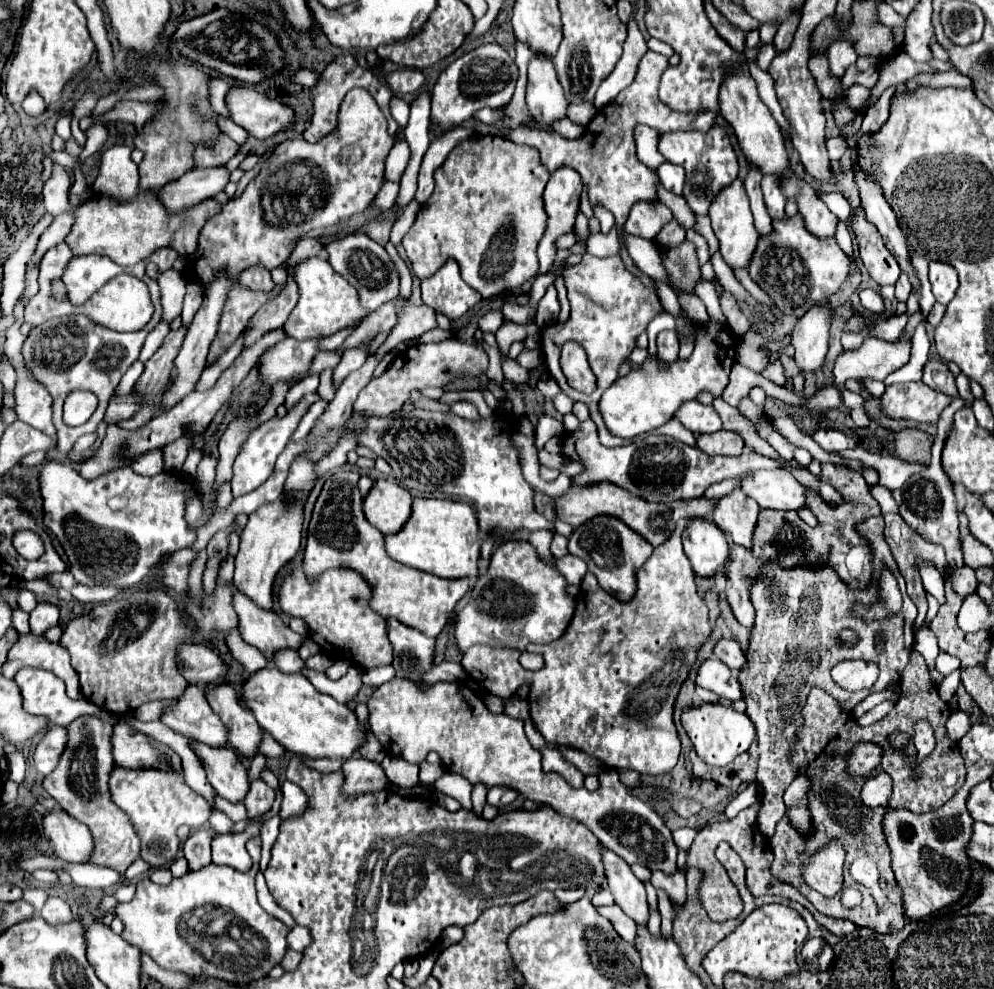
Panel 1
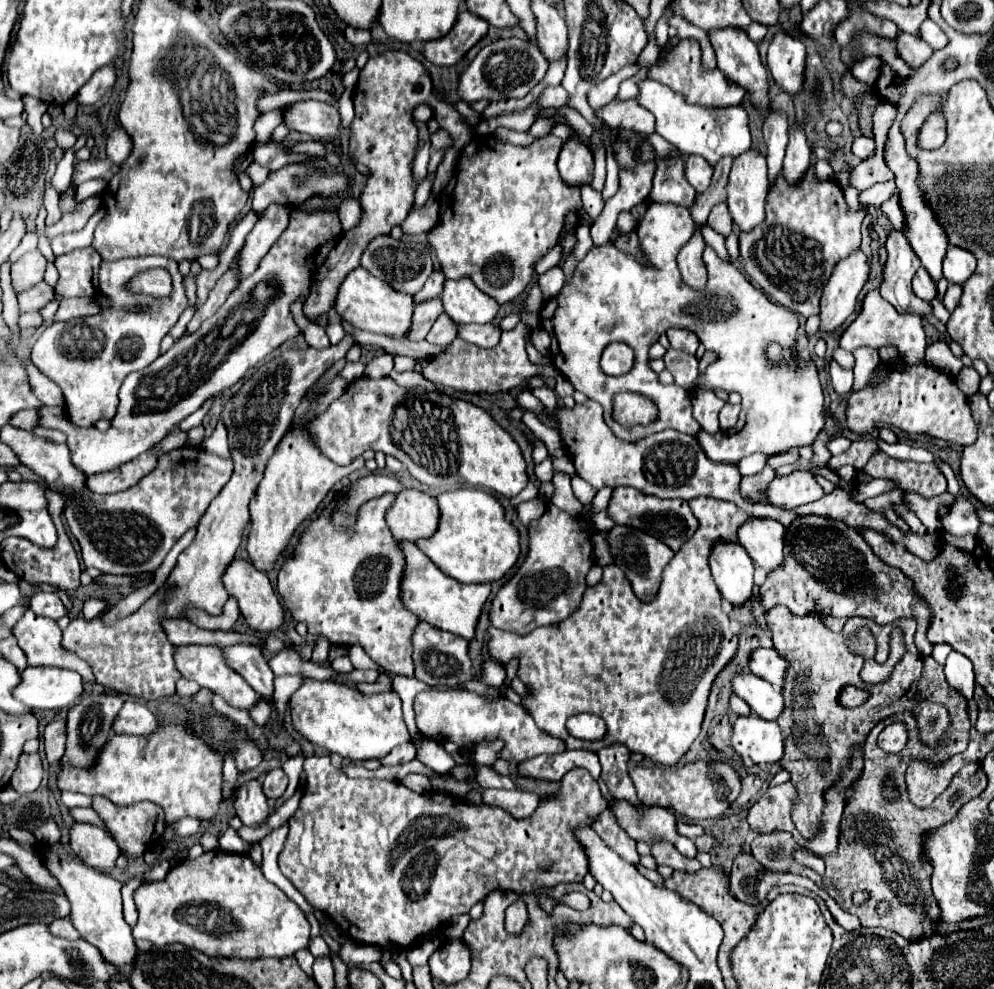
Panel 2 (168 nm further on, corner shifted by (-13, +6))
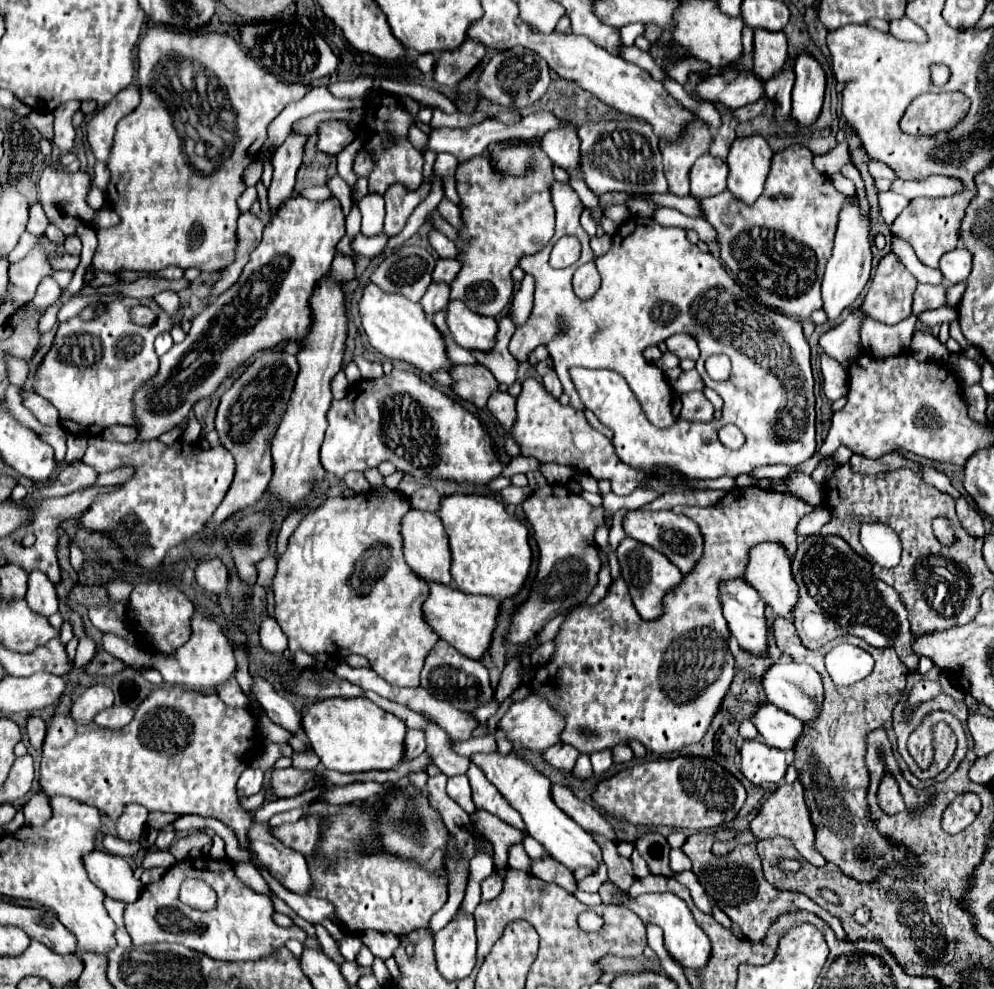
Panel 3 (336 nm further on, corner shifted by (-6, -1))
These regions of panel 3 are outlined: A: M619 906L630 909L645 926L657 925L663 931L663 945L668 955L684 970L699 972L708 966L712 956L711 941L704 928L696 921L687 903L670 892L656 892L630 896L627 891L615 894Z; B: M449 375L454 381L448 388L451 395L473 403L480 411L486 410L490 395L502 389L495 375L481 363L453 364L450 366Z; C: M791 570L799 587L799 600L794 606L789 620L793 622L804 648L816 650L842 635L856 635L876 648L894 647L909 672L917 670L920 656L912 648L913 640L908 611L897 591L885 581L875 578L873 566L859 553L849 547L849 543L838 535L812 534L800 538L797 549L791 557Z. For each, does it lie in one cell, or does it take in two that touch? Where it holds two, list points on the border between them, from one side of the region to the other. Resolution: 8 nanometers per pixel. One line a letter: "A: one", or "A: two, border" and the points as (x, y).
A: one
B: one
C: one

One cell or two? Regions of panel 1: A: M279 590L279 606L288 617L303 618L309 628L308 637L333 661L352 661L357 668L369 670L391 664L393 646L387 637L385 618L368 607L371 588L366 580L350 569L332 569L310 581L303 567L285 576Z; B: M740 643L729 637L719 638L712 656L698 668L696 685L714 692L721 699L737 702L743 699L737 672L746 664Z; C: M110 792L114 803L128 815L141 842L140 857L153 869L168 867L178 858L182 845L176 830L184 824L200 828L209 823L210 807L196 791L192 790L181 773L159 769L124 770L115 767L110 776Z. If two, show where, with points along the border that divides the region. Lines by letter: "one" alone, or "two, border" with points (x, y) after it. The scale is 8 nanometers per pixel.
A: one
B: two, border (712, 656), (724, 663), (736, 672)
C: one

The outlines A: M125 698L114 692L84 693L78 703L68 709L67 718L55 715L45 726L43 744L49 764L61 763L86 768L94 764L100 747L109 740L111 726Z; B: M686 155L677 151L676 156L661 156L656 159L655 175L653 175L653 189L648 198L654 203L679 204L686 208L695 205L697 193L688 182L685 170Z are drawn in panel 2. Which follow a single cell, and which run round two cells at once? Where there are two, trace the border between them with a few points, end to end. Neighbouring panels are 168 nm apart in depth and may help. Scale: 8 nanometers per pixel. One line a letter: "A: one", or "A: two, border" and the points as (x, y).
A: two, border (66, 719), (65, 751), (59, 760), (60, 762)
B: one

